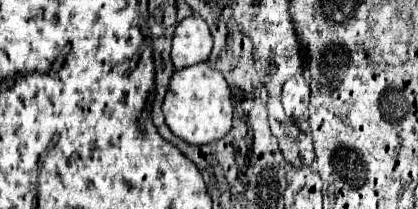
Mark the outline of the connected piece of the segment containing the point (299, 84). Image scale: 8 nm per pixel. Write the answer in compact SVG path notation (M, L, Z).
M303 75L291 77L283 85L283 107L285 113L293 119L299 119L307 113L309 105L309 83L305 81Z

